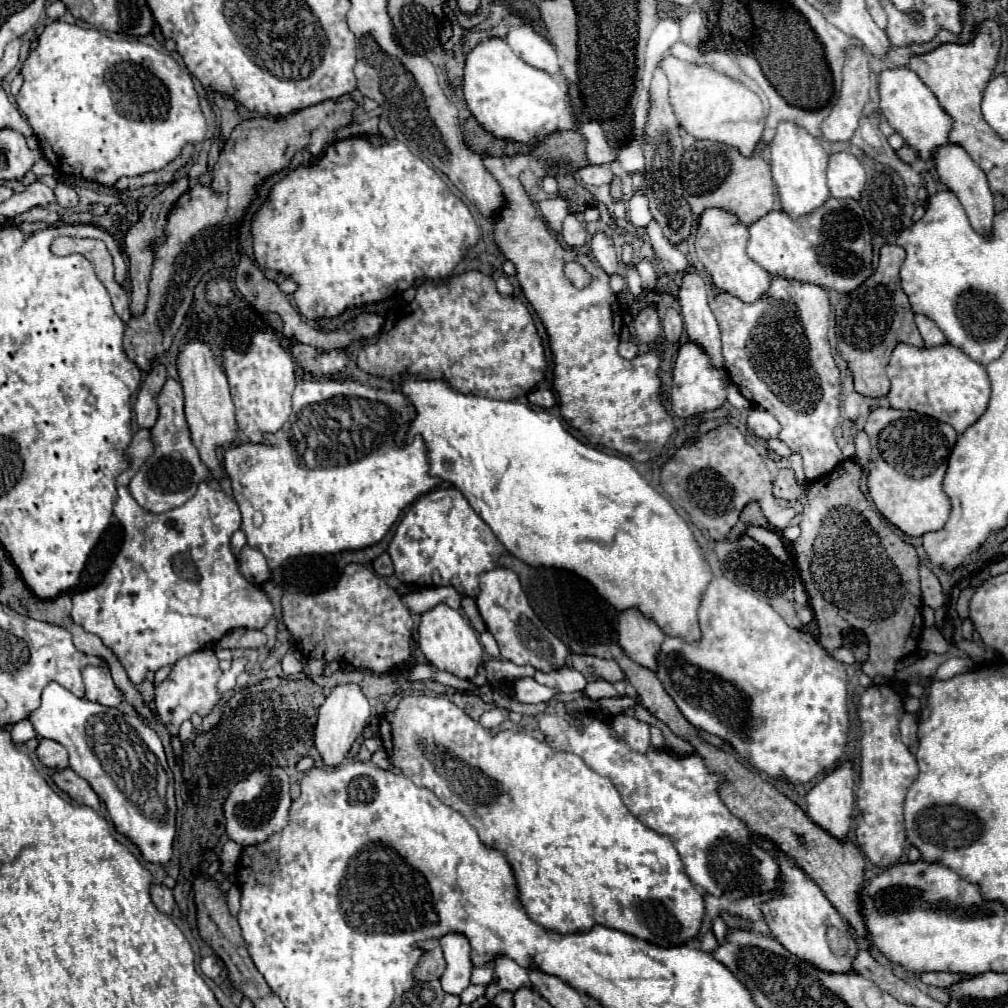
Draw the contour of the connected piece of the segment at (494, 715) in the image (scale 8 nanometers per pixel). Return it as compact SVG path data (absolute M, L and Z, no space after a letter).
M489 709L489 711L485 711L485 713L481 715L479 723L481 723L485 729L495 729L495 727L499 727L505 719L507 719L507 711L503 711L503 709Z

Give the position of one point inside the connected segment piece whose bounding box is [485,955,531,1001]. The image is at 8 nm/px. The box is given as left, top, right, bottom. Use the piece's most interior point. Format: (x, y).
(508, 975)

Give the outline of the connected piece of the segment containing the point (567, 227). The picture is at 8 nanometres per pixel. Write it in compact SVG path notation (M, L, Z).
M573 213L565 217L561 235L563 235L563 239L565 239L565 243L569 247L579 247L579 245L583 245L587 241L587 229Z

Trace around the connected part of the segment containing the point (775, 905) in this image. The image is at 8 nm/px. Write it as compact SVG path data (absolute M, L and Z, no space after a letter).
M779 859L781 871L783 871L783 885L781 893L783 897L771 899L765 903L763 917L775 935L775 939L799 959L805 959L809 965L817 967L825 973L855 973L853 959L857 957L859 949L849 933L849 925L843 921L843 917L837 913L837 909L829 903L825 893L791 861Z

